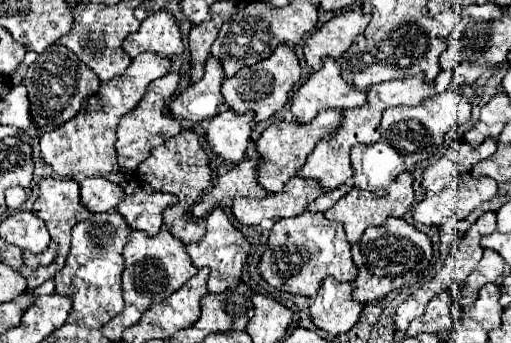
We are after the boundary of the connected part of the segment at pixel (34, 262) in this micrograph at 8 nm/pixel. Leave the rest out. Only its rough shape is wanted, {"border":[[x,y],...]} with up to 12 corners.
{"border":[[56,243],[44,253],[24,251],[24,265],[48,267],[56,259]]}

